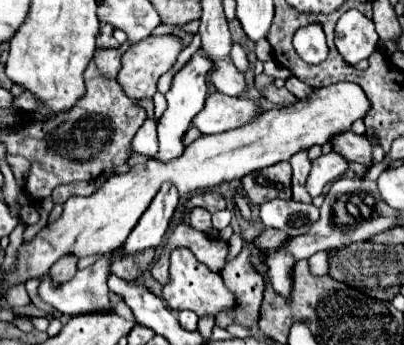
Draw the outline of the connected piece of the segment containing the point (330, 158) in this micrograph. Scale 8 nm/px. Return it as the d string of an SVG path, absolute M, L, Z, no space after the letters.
M329 152L329 154L323 154L319 156L315 162L313 162L313 168L311 168L311 174L307 178L307 192L315 198L323 192L325 184L337 180L339 176L343 176L345 172L349 170L349 162L337 154L337 152Z

